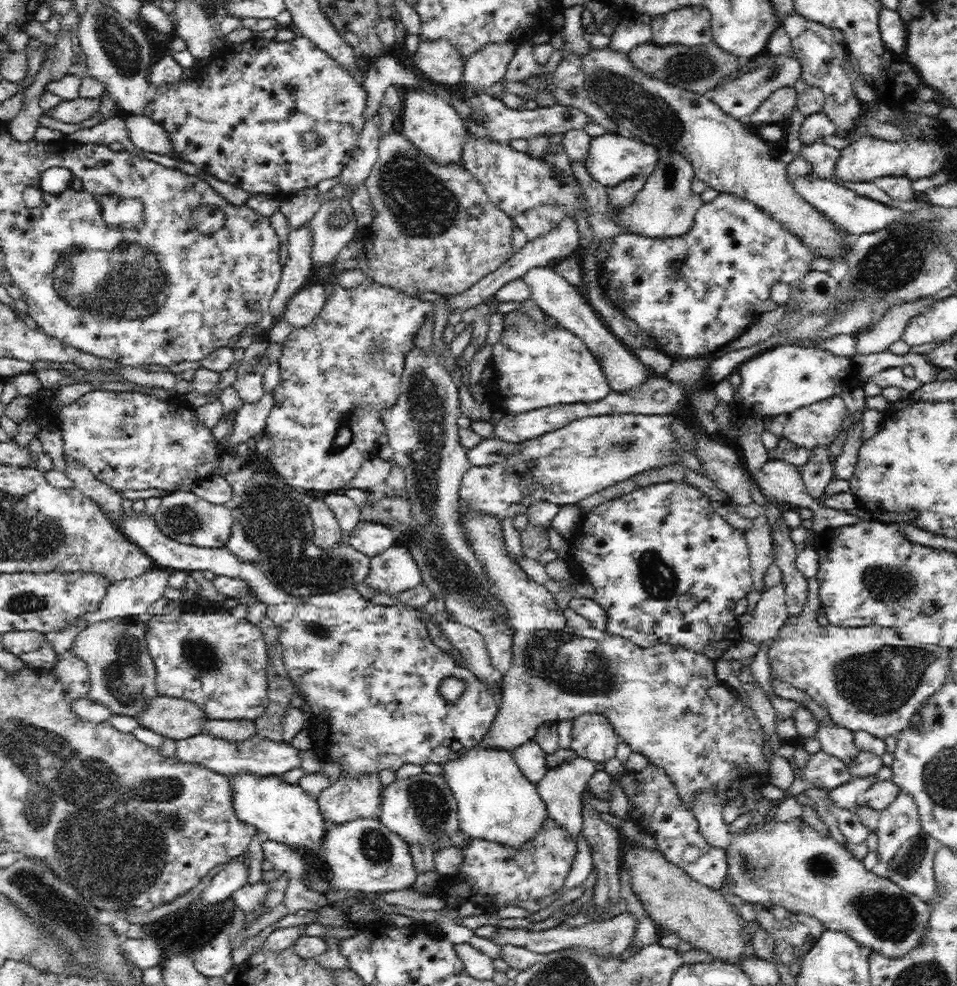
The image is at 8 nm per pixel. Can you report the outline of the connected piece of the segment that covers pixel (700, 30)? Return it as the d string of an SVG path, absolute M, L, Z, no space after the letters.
M685 7L653 16L651 25L656 43L698 46L714 41L711 14L706 7Z

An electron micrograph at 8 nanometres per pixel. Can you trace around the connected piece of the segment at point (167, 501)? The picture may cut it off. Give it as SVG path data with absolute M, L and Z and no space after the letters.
M176 491L161 497L154 517L158 528L171 539L182 544L213 549L227 546L233 536L233 526L237 523L231 508L224 504L212 504L192 491Z

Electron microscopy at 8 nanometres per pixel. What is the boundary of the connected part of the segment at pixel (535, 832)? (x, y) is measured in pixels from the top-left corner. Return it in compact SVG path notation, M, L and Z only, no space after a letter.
M474 747L464 759L444 765L443 777L458 801L459 827L470 839L484 840L506 847L511 854L521 854L526 847L532 847L541 834L542 827L549 818L545 801L538 792L537 784L531 781L516 765L508 752L494 752L482 747Z

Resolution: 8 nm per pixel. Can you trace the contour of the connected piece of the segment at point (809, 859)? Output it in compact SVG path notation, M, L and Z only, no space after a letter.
M800 818L791 823L774 822L774 819L771 819L757 831L748 834L742 832L733 837L731 845L727 850L727 869L725 881L730 886L730 894L740 896L742 900L748 903L774 903L780 904L790 911L806 912L814 918L821 920L827 929L837 928L838 930L845 930L854 940L857 940L863 946L871 948L880 958L902 959L916 951L918 947L925 946L925 940L928 939L930 917L933 915L933 908L930 904L922 902L918 897L906 892L903 888L894 884L888 877L876 876L863 865L862 860L858 860L852 855L851 847L841 845L836 839L820 837L816 831L804 824Z

